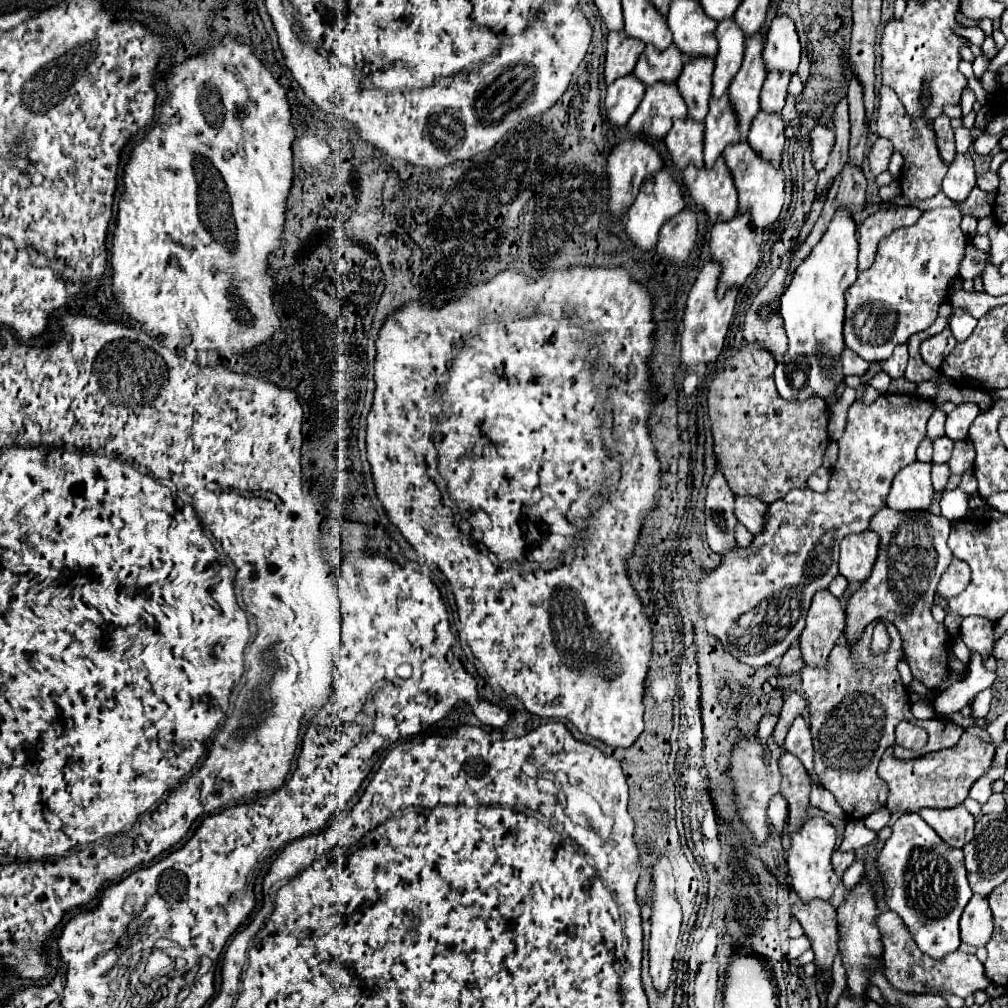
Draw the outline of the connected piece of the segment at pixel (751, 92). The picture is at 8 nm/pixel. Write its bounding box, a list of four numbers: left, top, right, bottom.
[729,32,767,140]

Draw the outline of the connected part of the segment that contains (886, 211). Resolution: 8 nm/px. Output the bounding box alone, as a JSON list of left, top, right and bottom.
[857,206,921,270]

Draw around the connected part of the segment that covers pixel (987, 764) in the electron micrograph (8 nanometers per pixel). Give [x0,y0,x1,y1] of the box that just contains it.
[879,732,995,812]

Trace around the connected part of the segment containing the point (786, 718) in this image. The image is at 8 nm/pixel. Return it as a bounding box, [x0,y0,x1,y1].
[773,692,807,744]

